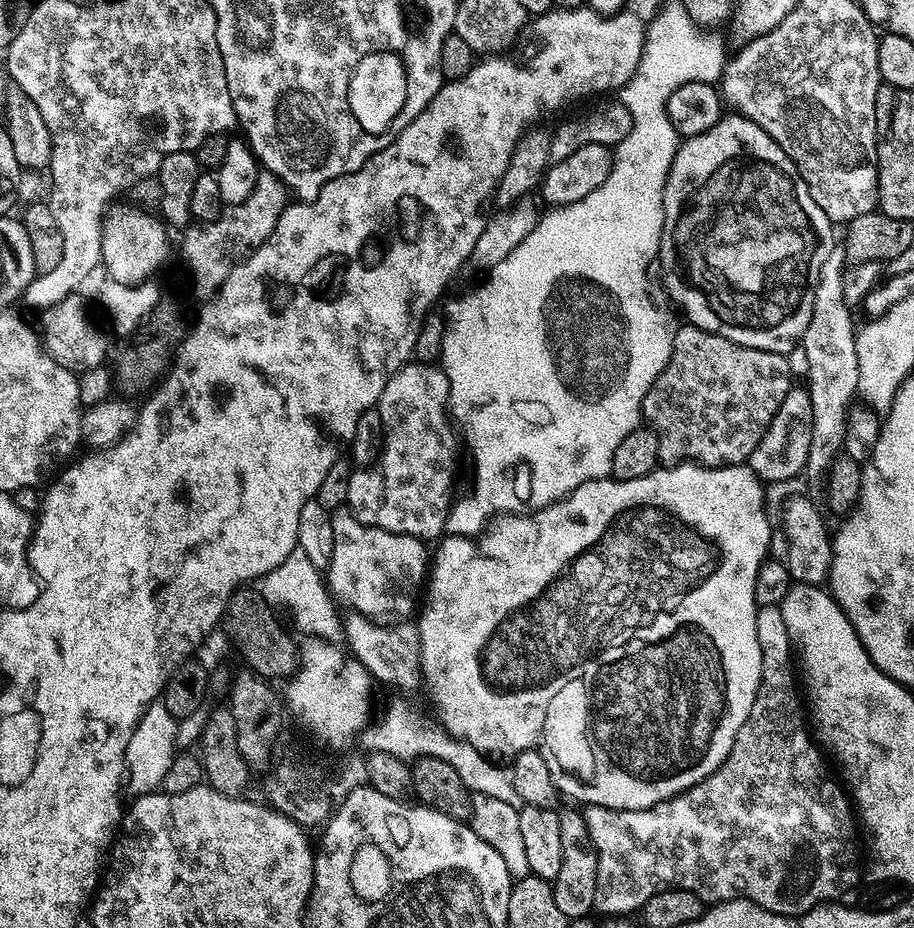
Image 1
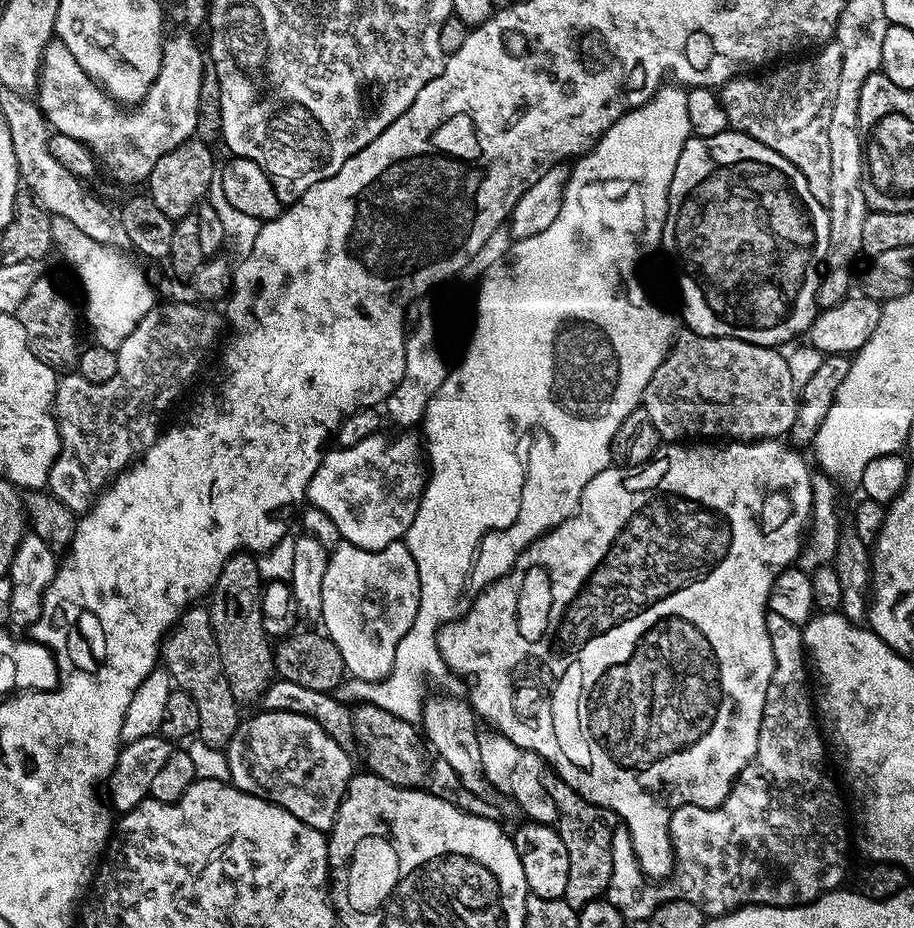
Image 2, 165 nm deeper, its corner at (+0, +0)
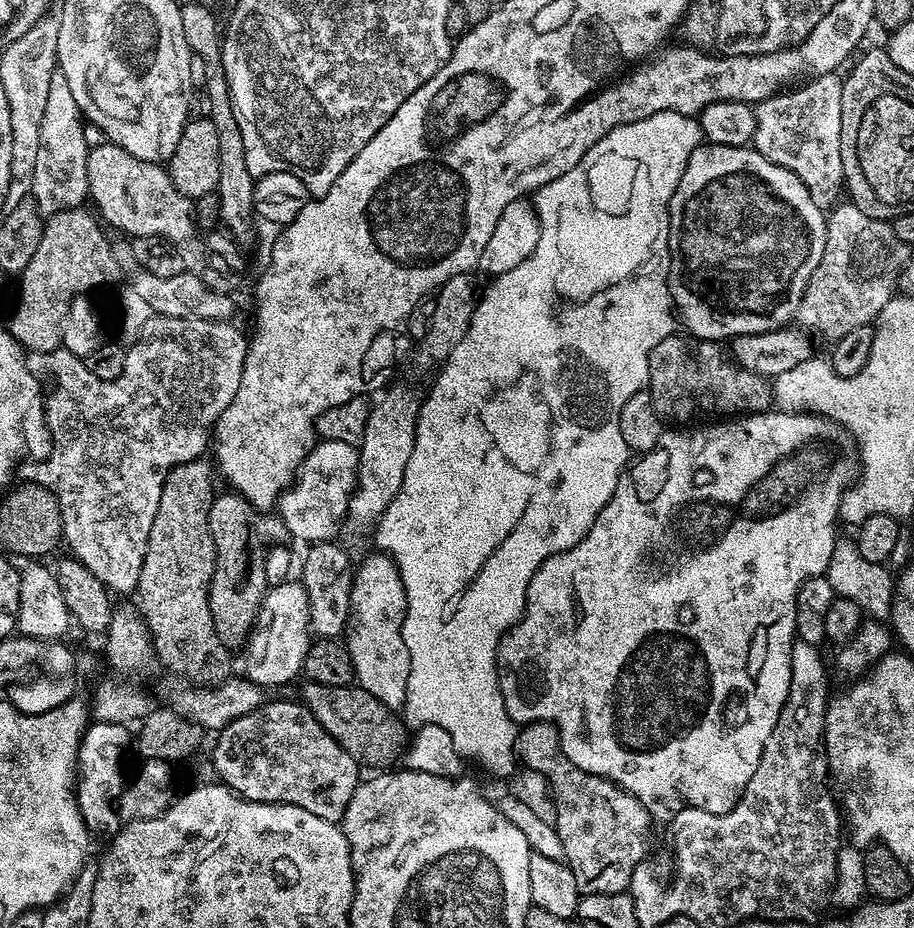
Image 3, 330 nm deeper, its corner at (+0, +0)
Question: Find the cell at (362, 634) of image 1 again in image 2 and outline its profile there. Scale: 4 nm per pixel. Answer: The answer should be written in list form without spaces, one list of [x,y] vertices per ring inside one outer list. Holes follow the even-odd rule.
[[[429,695],[424,701],[422,713],[422,732],[430,745],[431,751],[442,762],[457,771],[462,778],[462,784],[476,796],[485,798],[493,795],[494,789],[489,784],[482,770],[482,757],[478,751],[478,738],[481,729],[478,725],[478,717],[471,705],[465,699],[459,700],[456,696],[432,696]]]

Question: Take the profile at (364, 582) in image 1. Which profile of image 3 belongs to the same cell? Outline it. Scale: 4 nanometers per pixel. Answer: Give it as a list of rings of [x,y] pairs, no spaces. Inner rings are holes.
[[[375,555],[358,564],[352,578],[352,625],[346,632],[346,647],[354,662],[359,687],[374,694],[386,707],[400,710],[406,702],[410,682],[410,650],[406,650],[406,638],[402,638],[408,599],[391,556]]]

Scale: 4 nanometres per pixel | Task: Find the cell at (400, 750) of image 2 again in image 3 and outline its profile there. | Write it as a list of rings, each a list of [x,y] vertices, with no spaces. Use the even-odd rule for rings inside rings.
[[[305,683],[303,703],[334,739],[365,769],[388,770],[401,759],[410,739],[405,721],[386,707],[374,694],[359,686],[326,688],[322,684]]]

